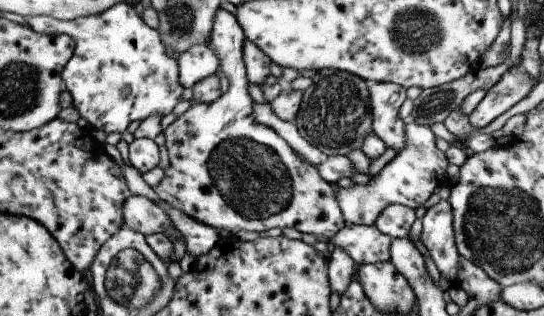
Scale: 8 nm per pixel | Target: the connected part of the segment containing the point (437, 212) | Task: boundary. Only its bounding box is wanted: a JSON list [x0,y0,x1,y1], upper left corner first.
[422,200,460,284]

